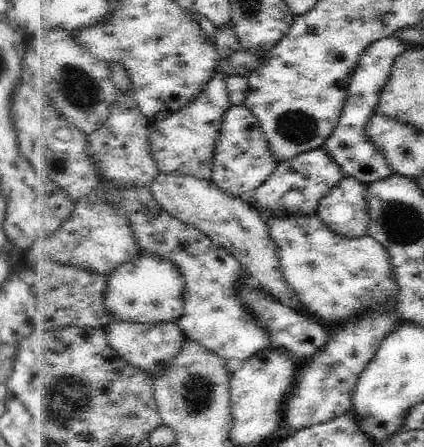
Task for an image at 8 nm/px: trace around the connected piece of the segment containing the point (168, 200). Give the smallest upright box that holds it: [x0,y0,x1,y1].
[151,172,308,313]

